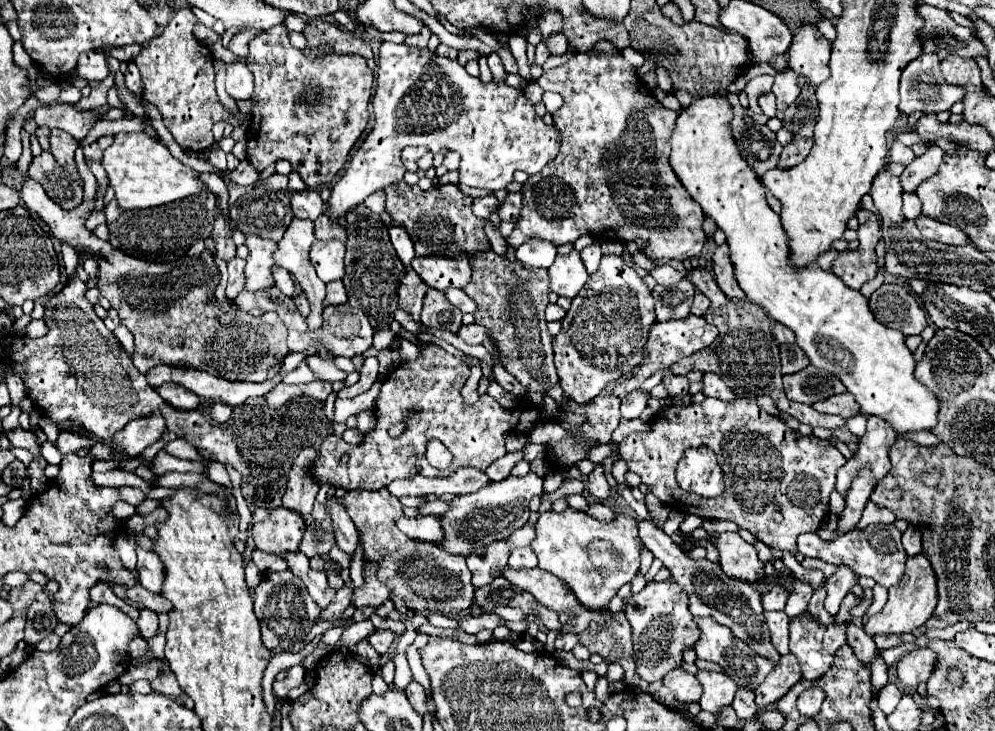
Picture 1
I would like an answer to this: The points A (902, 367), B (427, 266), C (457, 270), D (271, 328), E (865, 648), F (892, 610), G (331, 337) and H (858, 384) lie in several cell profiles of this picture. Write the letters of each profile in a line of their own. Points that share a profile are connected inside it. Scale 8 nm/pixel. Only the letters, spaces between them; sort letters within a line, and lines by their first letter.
A H
B C
D
E
F
G

